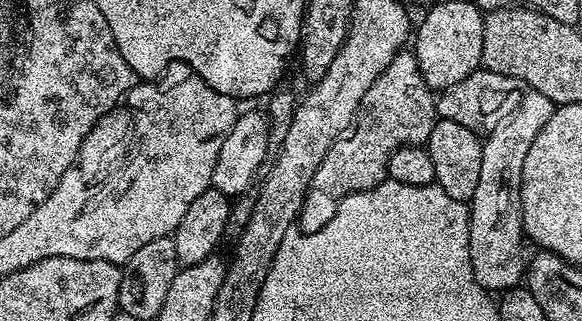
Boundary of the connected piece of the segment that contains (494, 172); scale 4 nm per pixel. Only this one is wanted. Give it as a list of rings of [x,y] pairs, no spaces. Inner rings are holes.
[[[532,89],[526,90],[513,116],[484,136],[479,185],[475,185],[475,193],[467,206],[471,269],[477,284],[490,293],[510,291],[522,282],[526,274],[527,259],[521,256],[521,239],[525,235],[521,208],[523,161],[527,161],[527,149],[531,149],[535,137],[539,137],[539,129],[551,121],[554,110],[551,97],[543,97],[543,93]]]

